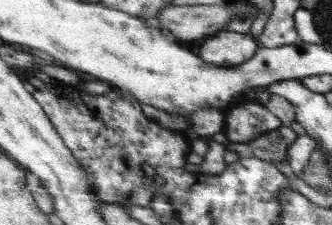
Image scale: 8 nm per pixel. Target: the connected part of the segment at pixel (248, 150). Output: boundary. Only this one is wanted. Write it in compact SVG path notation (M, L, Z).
M282 125L249 142L233 142L226 146L226 151L232 151L242 159L254 157L274 164L275 161L286 160L288 148L297 137L292 128Z

